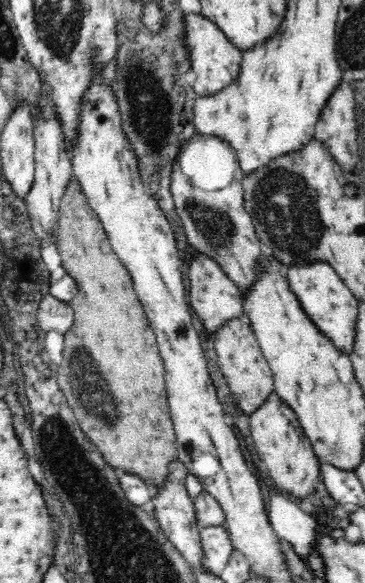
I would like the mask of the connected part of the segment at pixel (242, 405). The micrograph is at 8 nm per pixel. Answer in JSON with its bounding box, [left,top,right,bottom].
[212,318,275,416]

